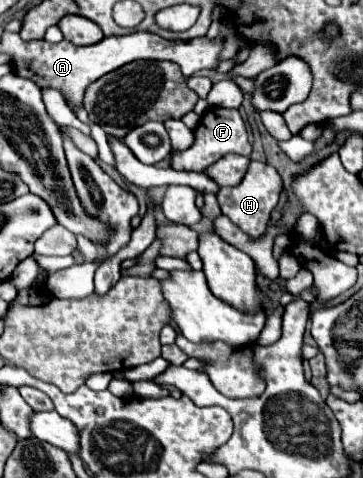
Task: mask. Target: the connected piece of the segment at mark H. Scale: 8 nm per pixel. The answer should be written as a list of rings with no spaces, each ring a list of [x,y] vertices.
[[[251,161],[243,181],[235,187],[221,187],[217,191],[217,201],[219,207],[223,211],[223,215],[227,215],[241,231],[245,231],[249,237],[257,239],[265,233],[271,211],[275,209],[279,195],[281,195],[281,177],[277,173],[275,167],[271,167],[269,163],[259,163],[259,161]]]

